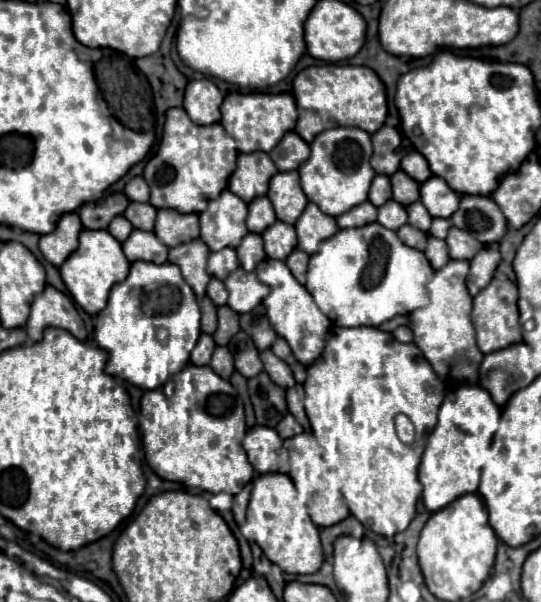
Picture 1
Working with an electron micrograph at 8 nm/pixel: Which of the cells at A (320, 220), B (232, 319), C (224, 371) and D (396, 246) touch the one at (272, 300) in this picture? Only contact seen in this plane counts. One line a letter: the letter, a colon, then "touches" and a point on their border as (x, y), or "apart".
A: apart
B: apart
C: apart
D: touches (318, 306)

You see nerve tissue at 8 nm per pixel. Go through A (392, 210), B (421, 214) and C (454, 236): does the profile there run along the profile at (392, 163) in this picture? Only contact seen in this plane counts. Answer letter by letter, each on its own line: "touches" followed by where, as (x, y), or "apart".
A: apart
B: apart
C: apart

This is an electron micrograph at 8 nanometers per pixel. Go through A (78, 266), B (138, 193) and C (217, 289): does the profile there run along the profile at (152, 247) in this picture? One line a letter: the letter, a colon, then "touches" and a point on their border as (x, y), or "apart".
A: touches (124, 254)
B: apart
C: apart

